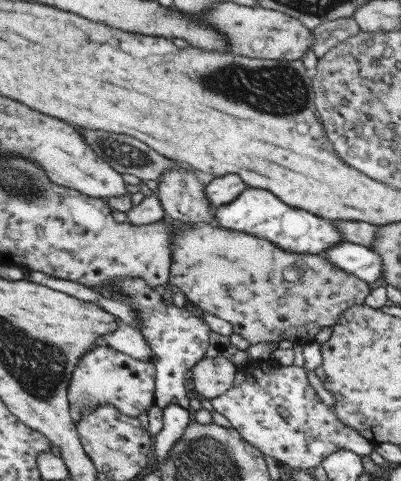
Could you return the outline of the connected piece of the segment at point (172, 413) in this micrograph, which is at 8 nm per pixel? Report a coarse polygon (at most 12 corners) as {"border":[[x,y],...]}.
{"border":[[163,407],[161,430],[154,436],[158,465],[166,459],[189,423],[186,408]]}

